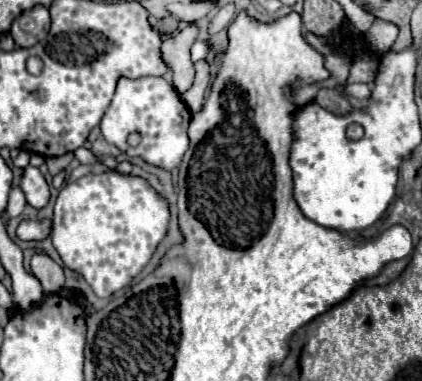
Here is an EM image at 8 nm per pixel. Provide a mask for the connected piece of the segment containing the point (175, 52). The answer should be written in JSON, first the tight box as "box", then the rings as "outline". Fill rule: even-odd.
{"box":[159,25,197,93],"outline":[[[187,25],[185,29],[173,35],[165,35],[159,47],[161,59],[173,71],[173,87],[179,93],[187,91],[193,83],[193,61],[189,57],[189,51],[191,45],[195,43],[195,37],[197,37],[197,29],[193,25]]]}

